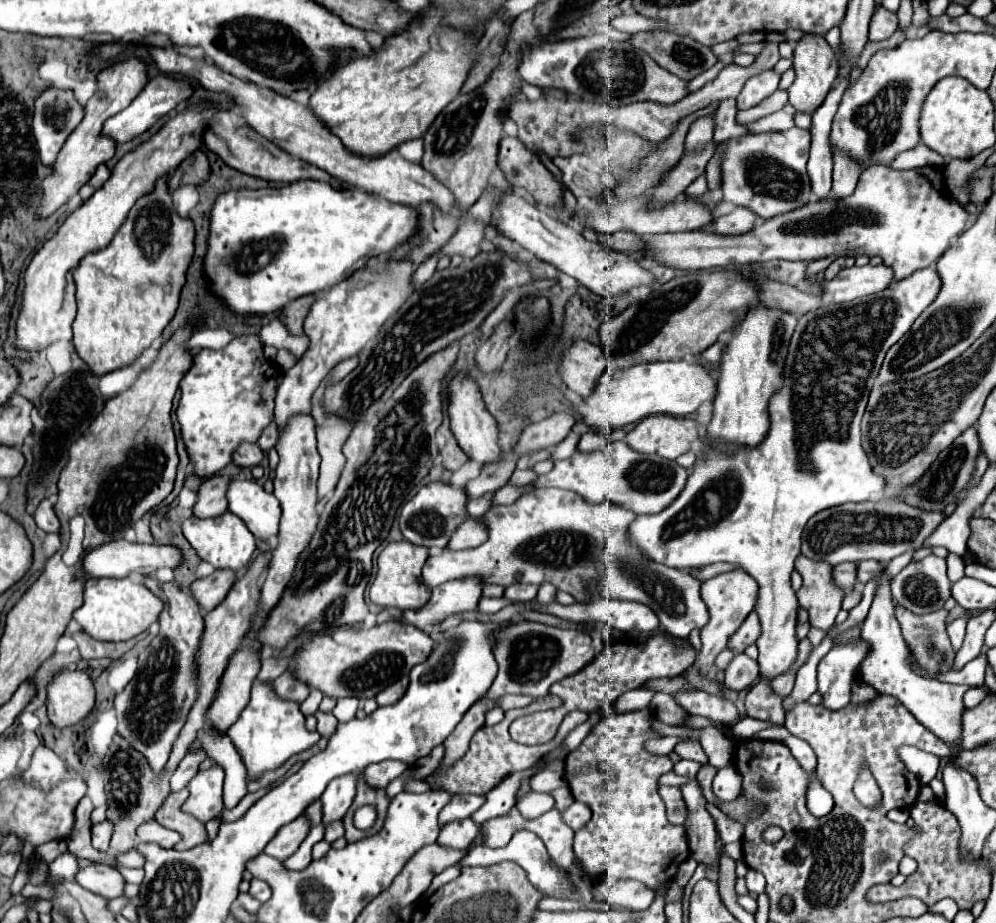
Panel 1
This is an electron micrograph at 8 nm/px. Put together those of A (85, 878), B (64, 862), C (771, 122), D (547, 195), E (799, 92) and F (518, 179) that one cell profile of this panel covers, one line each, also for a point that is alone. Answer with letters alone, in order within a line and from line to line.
A
B
C
D F
E

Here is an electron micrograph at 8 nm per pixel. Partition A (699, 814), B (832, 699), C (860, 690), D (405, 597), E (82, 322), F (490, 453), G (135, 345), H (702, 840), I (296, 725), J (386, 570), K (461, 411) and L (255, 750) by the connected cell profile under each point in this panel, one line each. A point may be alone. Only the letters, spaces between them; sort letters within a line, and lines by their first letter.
A H
B
C
D J
E G
F K
I L

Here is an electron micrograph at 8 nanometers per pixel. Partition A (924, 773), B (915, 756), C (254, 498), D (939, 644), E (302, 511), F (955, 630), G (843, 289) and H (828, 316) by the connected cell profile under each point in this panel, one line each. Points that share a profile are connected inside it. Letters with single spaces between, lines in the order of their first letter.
A B
C
D
E
F
G
H

